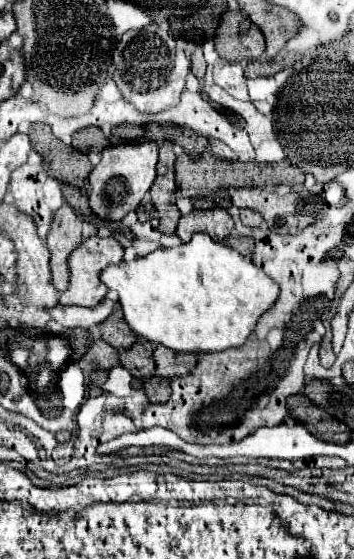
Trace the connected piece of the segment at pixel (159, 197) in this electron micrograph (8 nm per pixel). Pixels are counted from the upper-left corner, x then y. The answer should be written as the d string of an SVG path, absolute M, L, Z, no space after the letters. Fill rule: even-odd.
M163 141L159 147L159 163L157 163L157 179L151 187L151 201L157 209L159 221L161 221L161 233L173 235L177 229L177 221L181 217L177 205L175 205L175 153L173 143Z

